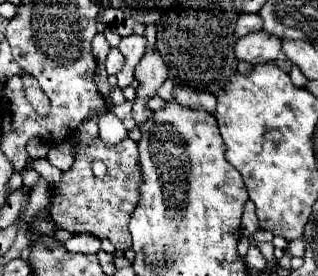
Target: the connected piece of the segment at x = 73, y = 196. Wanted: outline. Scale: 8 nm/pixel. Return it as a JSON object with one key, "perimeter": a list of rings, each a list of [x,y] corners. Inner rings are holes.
{"perimeter":[[[125,139],[119,145],[105,145],[101,141],[93,145],[79,143],[73,167],[63,171],[63,179],[53,187],[53,221],[69,233],[91,233],[99,239],[109,239],[121,251],[131,247],[127,225],[139,203],[139,187],[143,183],[137,151],[137,143],[131,139]],[[95,159],[101,159],[107,165],[107,175],[103,179],[97,179],[91,171]]]}

